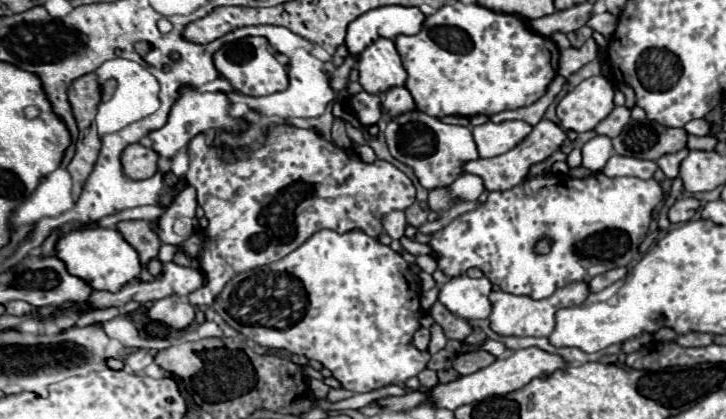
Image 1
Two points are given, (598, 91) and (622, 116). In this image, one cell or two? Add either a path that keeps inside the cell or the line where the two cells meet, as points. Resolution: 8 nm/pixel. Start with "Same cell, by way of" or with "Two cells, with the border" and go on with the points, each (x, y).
Two cells, with the border (595, 131), (597, 124), (605, 120), (605, 118), (609, 116), (609, 114), (613, 112), (613, 110), (616, 107)

